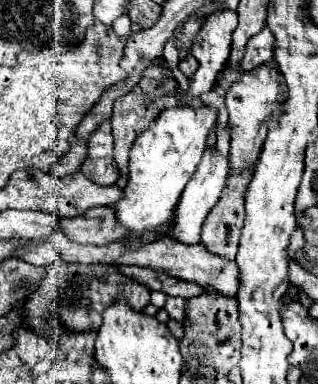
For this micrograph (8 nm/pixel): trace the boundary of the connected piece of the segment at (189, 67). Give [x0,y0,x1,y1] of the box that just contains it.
[179,54,199,78]

